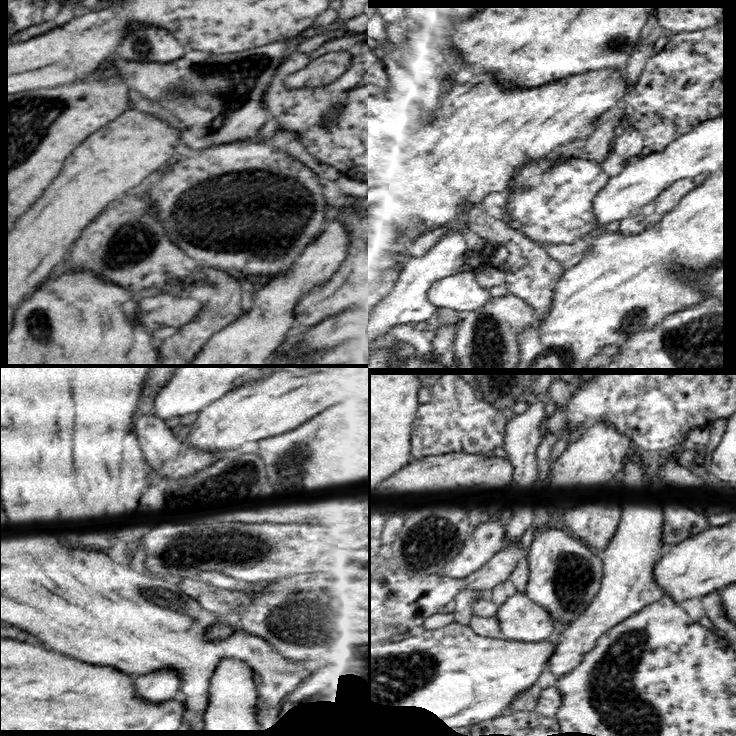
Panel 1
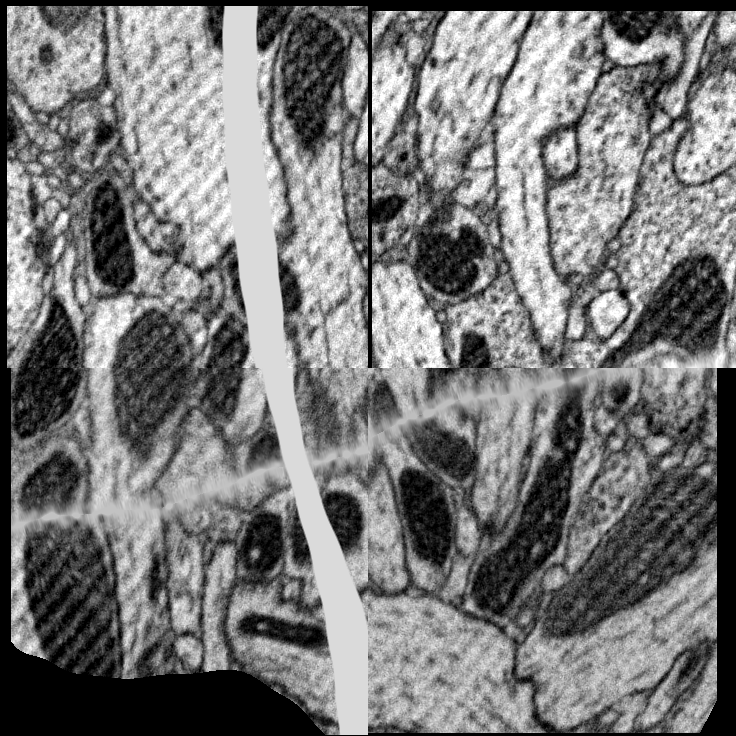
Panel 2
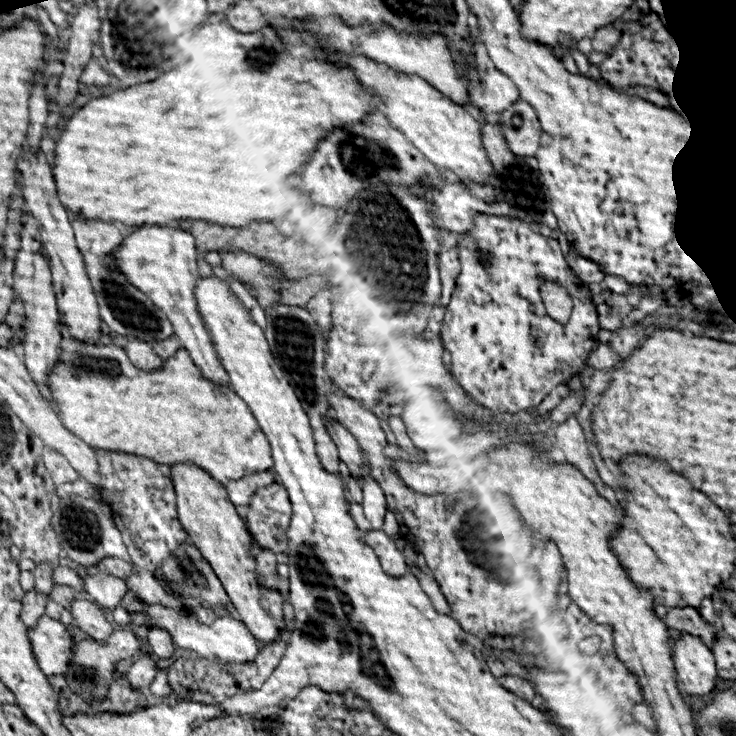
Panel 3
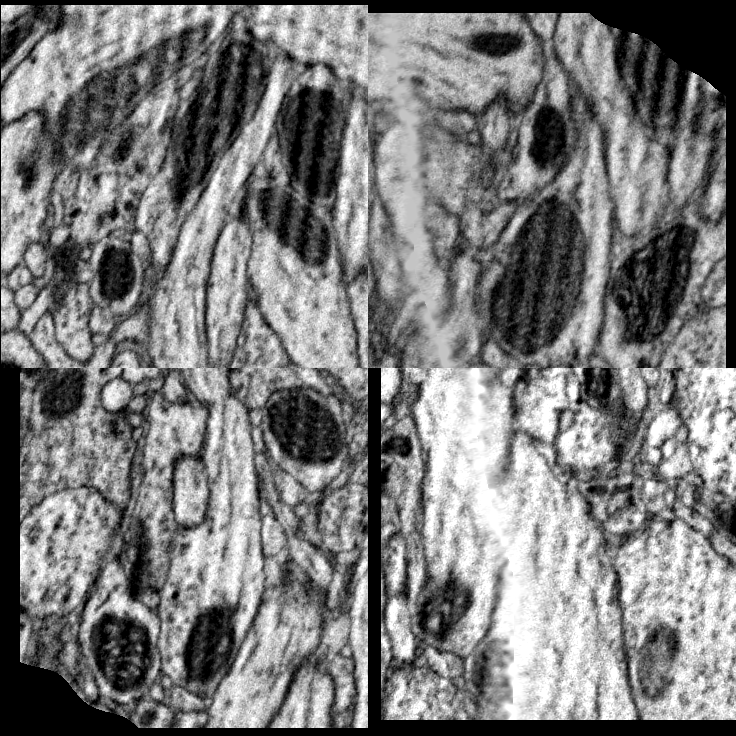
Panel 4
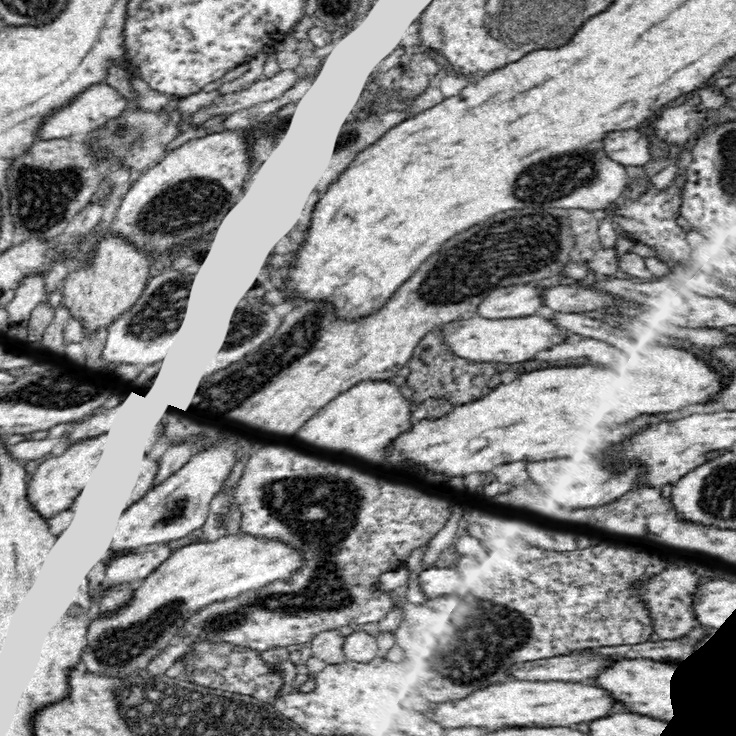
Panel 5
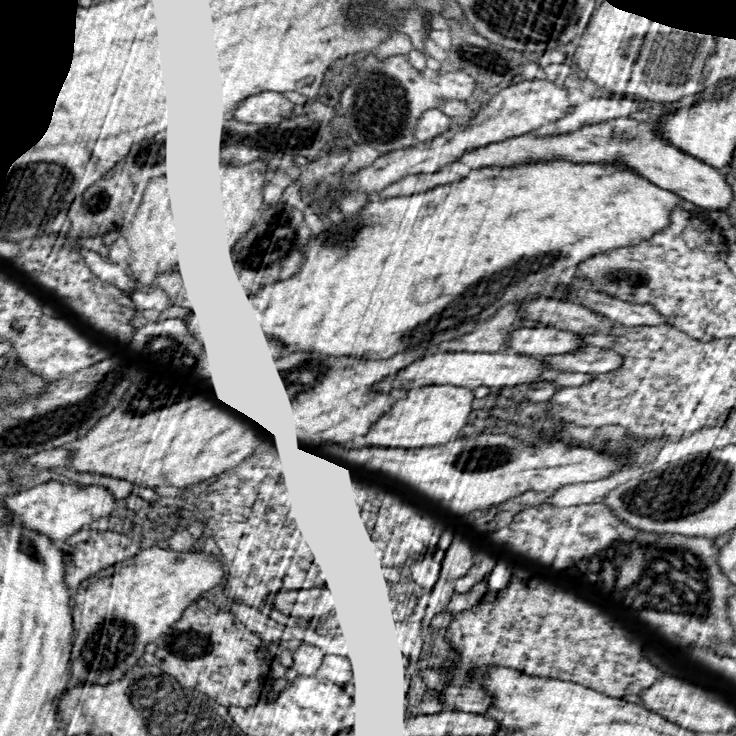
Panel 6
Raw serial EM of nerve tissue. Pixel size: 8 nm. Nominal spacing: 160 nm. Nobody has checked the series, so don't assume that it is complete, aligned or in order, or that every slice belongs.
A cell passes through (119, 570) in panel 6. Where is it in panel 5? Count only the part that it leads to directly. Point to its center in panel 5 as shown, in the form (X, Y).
(200, 574)

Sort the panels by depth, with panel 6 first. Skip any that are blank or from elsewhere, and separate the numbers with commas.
6, 5, 2, 4, 1, 3

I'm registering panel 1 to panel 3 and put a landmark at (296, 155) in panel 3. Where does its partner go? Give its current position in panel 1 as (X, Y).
(137, 289)

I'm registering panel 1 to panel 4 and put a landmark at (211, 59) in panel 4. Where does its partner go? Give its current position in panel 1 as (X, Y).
(190, 578)

